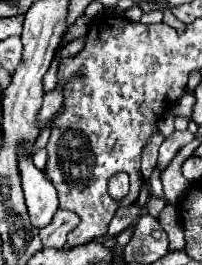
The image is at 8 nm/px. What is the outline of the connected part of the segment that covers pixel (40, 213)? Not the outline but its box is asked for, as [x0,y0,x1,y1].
[20,153,58,229]

